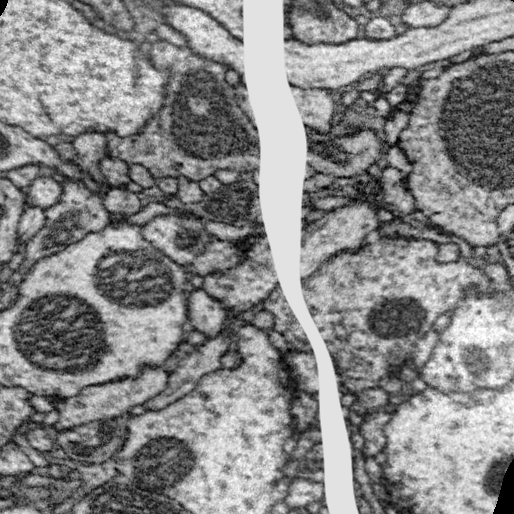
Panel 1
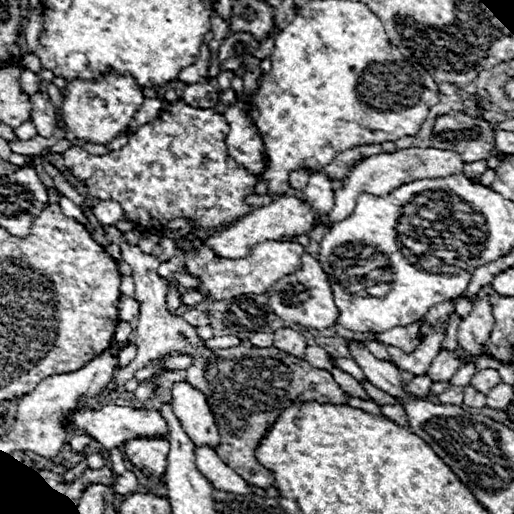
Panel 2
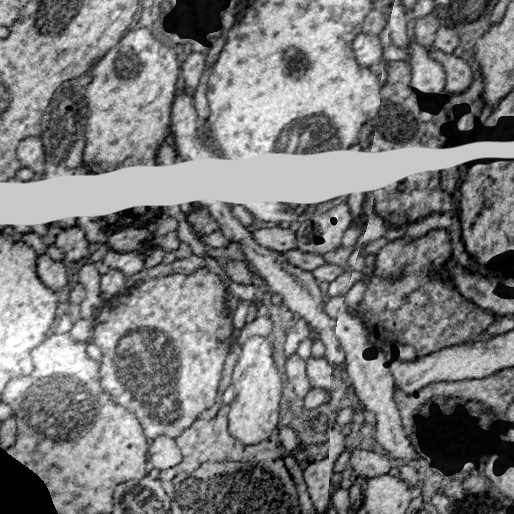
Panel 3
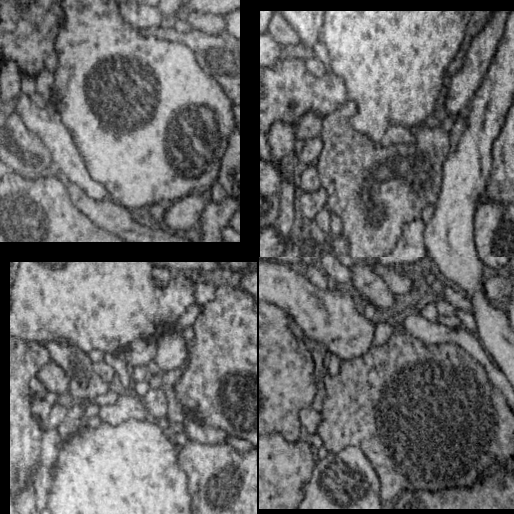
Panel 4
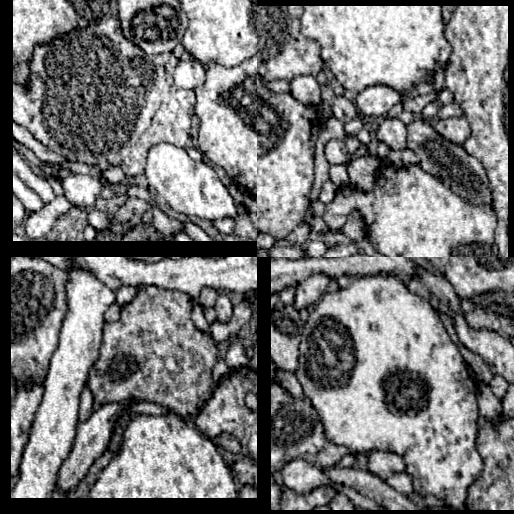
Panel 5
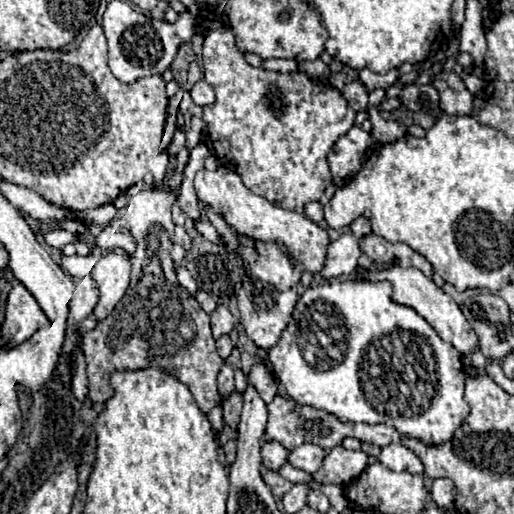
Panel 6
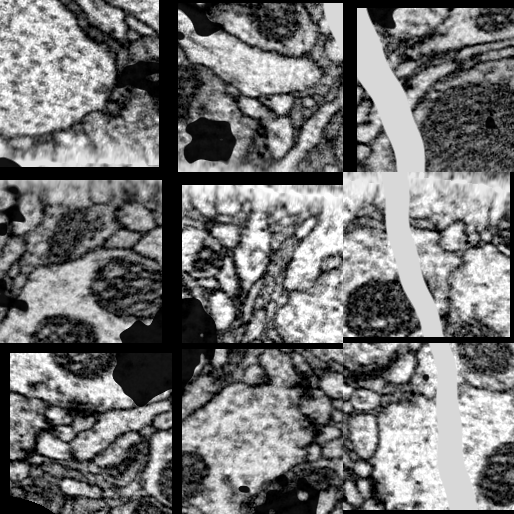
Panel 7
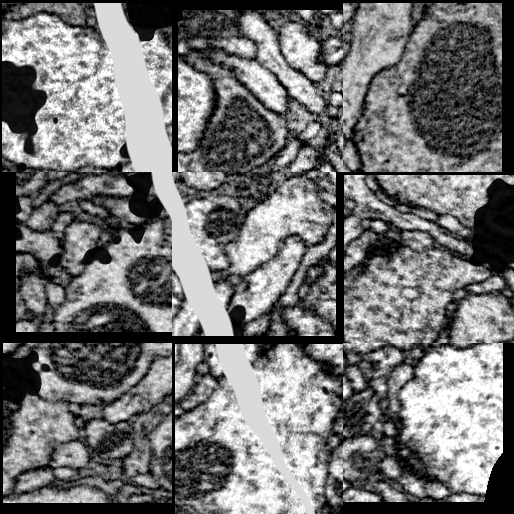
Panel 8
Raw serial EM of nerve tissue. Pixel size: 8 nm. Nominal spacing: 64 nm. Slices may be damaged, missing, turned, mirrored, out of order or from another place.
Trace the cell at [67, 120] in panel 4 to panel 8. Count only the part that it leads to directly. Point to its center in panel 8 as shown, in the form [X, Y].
[131, 310]

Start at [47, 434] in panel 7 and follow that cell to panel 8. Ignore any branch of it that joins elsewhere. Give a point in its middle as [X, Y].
[74, 453]

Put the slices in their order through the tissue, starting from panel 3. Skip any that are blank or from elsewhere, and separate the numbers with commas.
3, 5, 7, 4, 1, 6, 2, 8

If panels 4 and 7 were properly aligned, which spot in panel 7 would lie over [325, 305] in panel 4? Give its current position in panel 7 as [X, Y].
[339, 220]

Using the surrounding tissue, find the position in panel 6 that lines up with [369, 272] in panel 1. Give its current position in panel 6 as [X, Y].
[243, 148]

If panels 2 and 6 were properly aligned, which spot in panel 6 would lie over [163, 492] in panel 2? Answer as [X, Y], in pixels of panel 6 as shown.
[8, 344]

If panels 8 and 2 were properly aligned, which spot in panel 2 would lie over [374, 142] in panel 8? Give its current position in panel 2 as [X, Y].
[97, 313]

